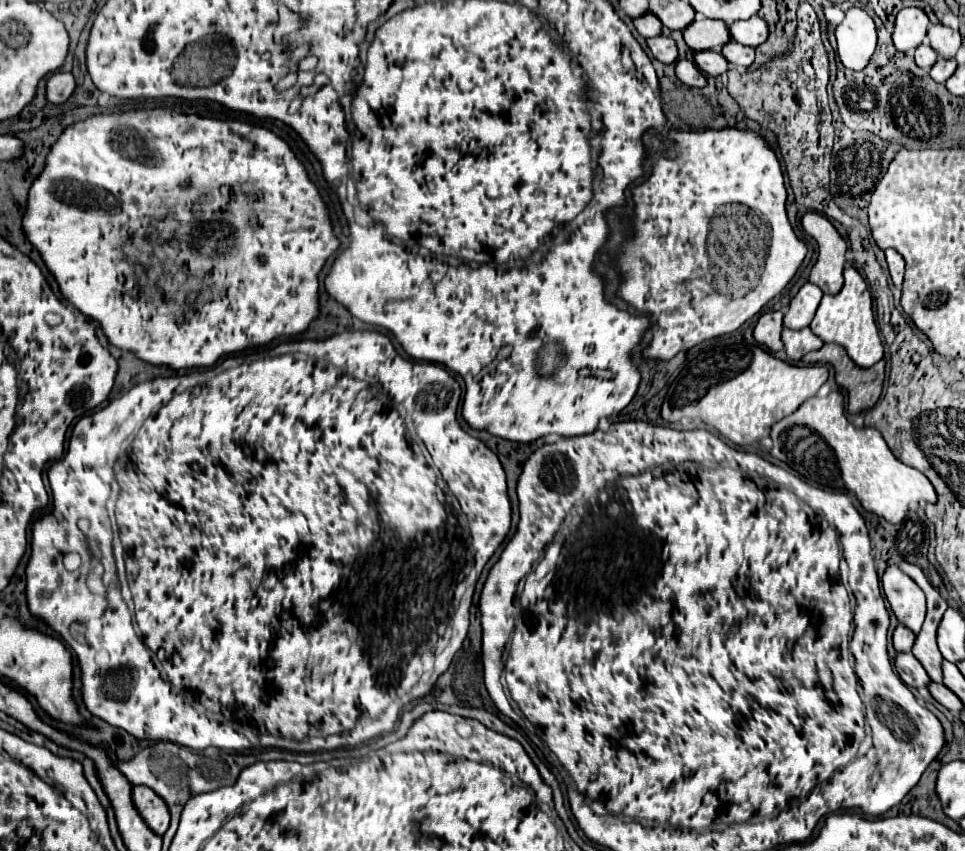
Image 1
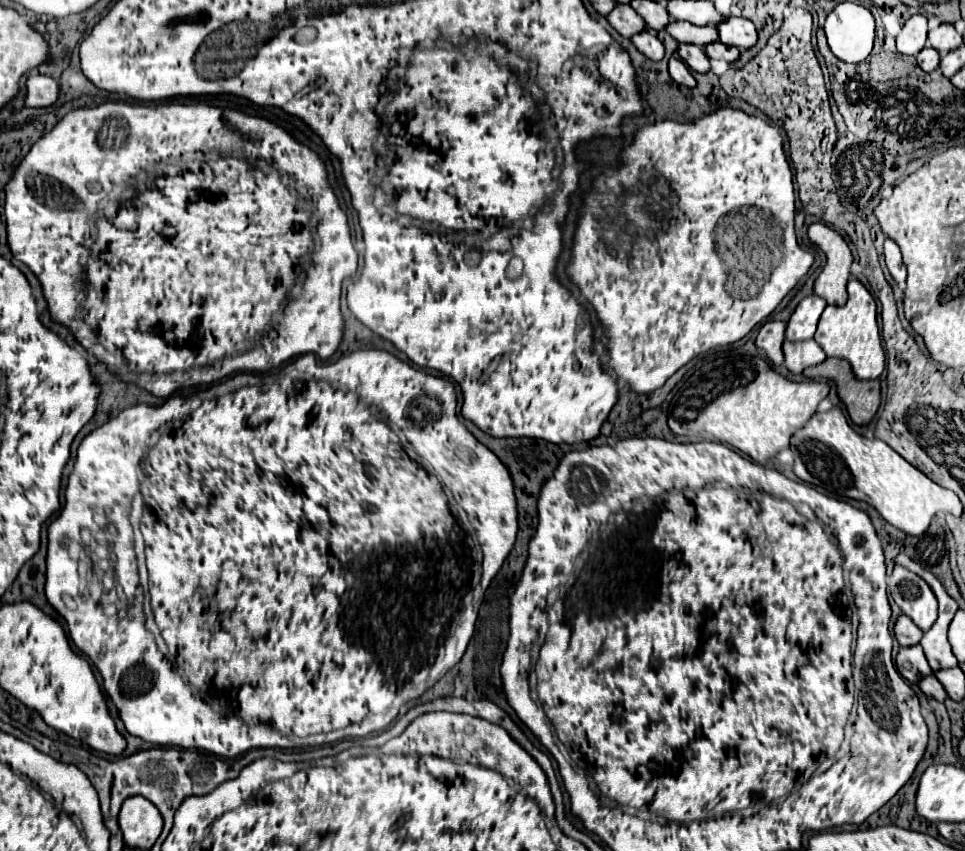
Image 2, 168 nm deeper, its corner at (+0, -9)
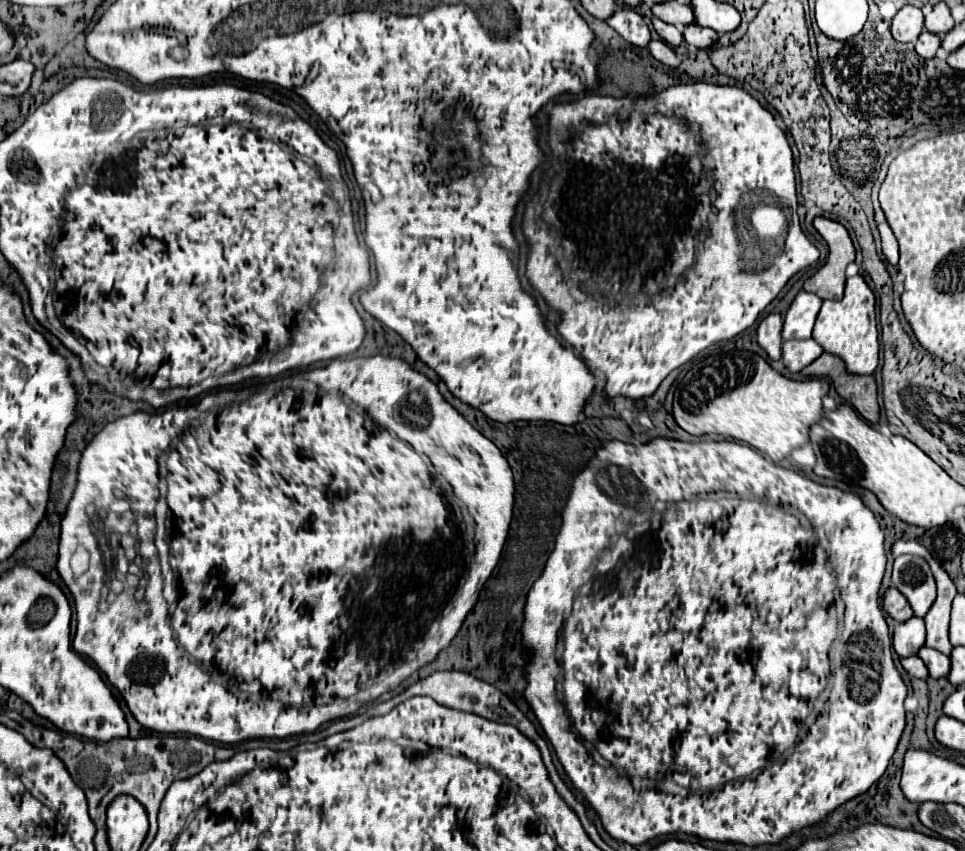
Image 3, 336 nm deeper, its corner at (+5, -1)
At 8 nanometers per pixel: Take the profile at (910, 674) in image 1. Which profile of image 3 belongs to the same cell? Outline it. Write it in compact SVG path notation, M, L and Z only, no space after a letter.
M911 617L899 625L895 625L893 631L893 649L899 657L917 655L917 651L925 645L925 623L919 617Z

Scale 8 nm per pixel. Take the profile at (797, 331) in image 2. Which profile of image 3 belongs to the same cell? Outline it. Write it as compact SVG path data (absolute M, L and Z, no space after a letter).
M799 291L795 301L791 303L785 323L783 323L783 339L807 339L811 337L817 313L821 309L821 299L815 293Z

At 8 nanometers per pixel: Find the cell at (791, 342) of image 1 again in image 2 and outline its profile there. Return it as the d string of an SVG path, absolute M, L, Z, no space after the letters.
M814 339L806 341L784 341L784 365L792 373L802 373L806 367L818 365L826 359L826 353L820 349L820 345Z

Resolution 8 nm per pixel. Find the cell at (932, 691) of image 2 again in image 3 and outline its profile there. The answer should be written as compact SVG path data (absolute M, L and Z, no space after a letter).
M911 655L911 657L907 657L907 659L901 659L901 665L903 665L903 669L905 669L911 677L925 679L925 677L929 675L929 671L927 671L925 663L923 663L917 655Z

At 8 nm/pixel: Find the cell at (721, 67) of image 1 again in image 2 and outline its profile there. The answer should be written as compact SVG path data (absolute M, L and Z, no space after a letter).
M680 45L678 47L680 59L696 73L708 73L710 71L710 59L704 55L704 51L696 45Z

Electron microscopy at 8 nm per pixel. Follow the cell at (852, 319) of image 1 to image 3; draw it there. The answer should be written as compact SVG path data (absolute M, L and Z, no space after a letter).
M861 275L849 277L845 285L845 297L841 301L823 301L819 311L813 339L833 355L839 355L847 371L855 375L869 375L877 369L879 363L879 333L875 317L875 295Z

